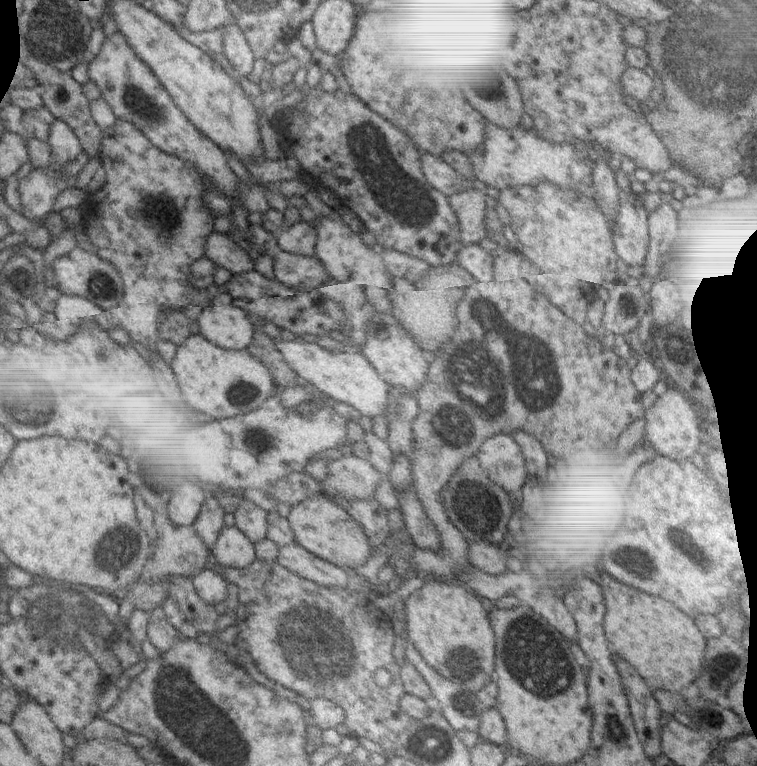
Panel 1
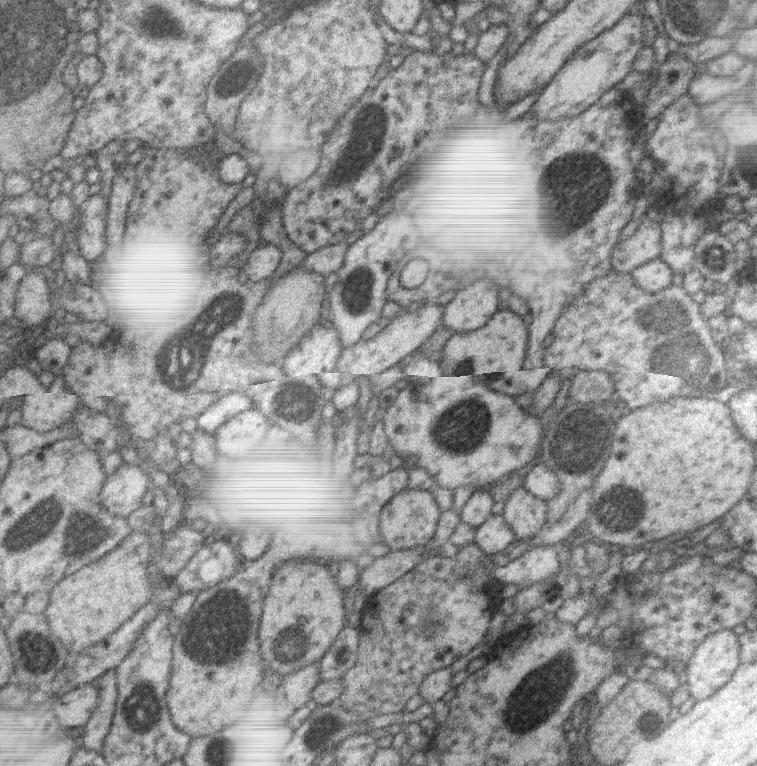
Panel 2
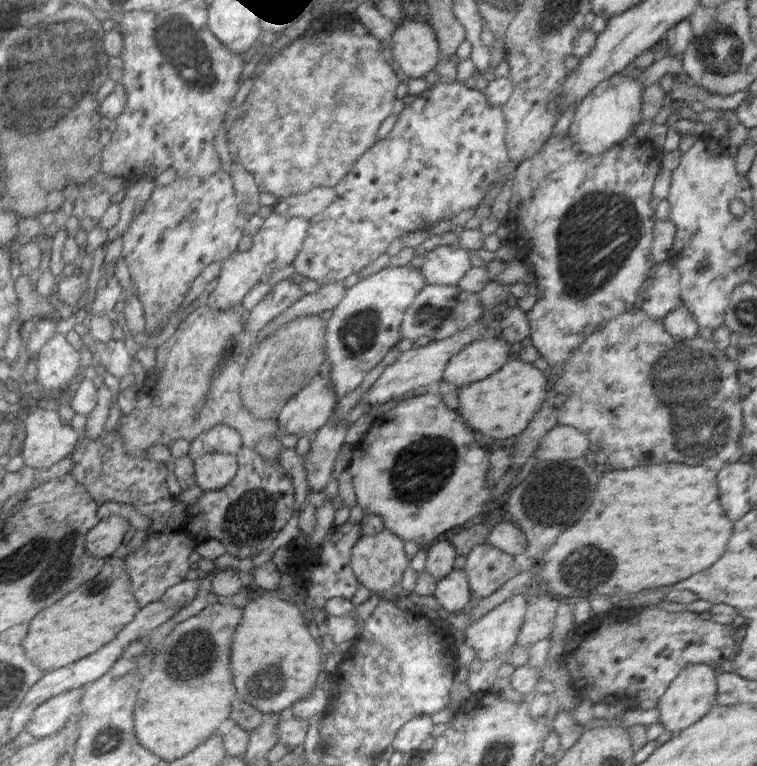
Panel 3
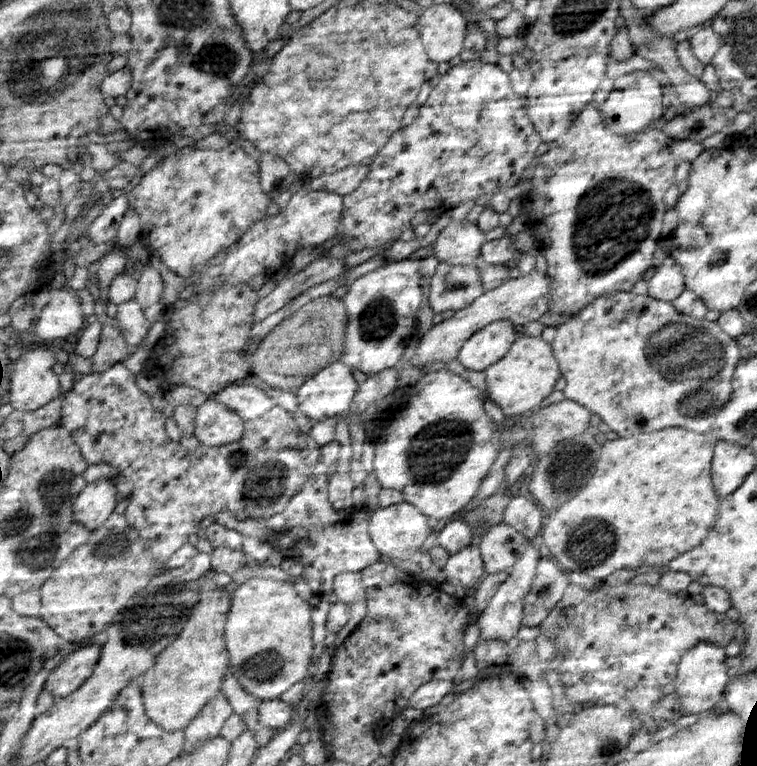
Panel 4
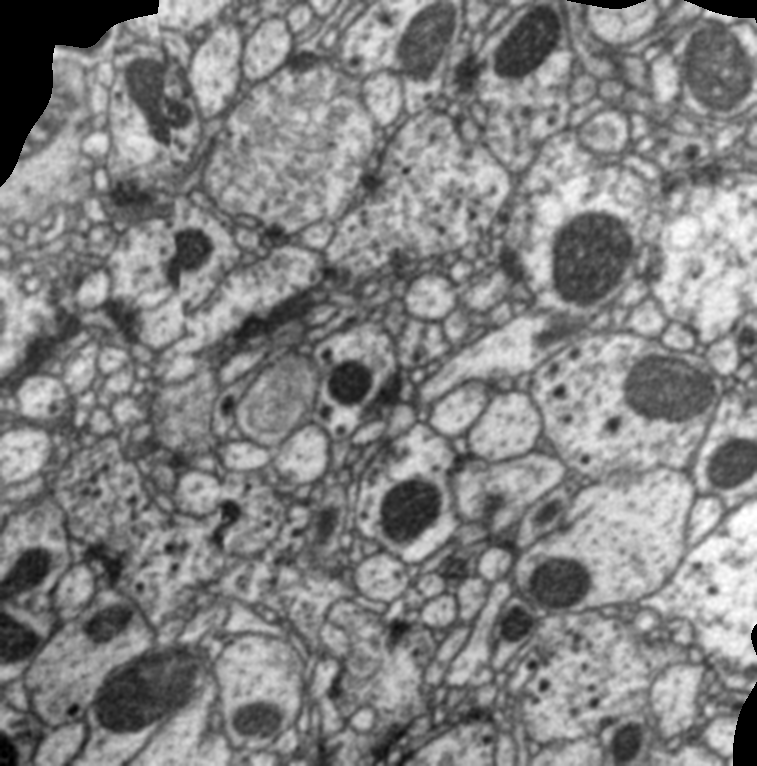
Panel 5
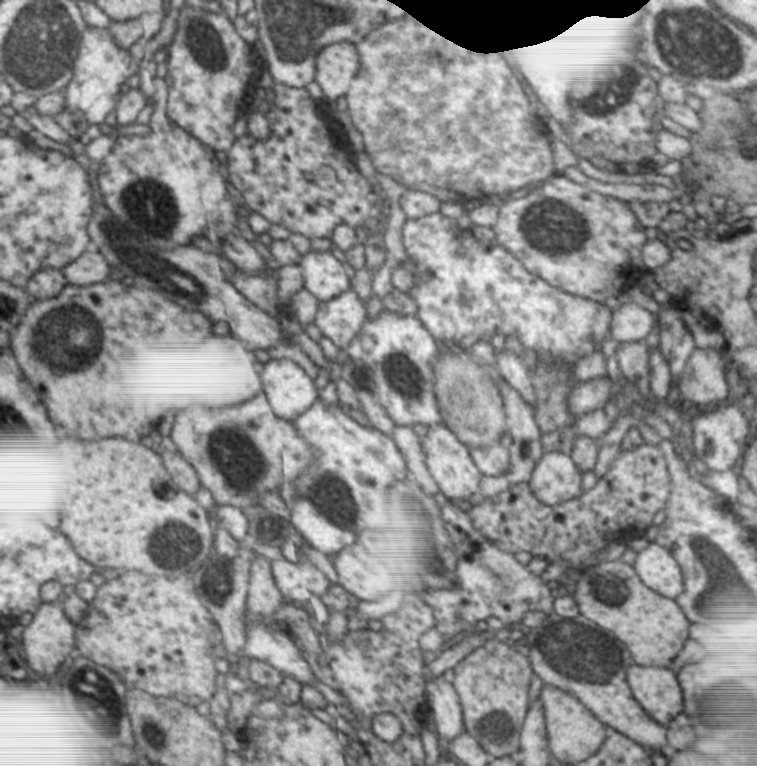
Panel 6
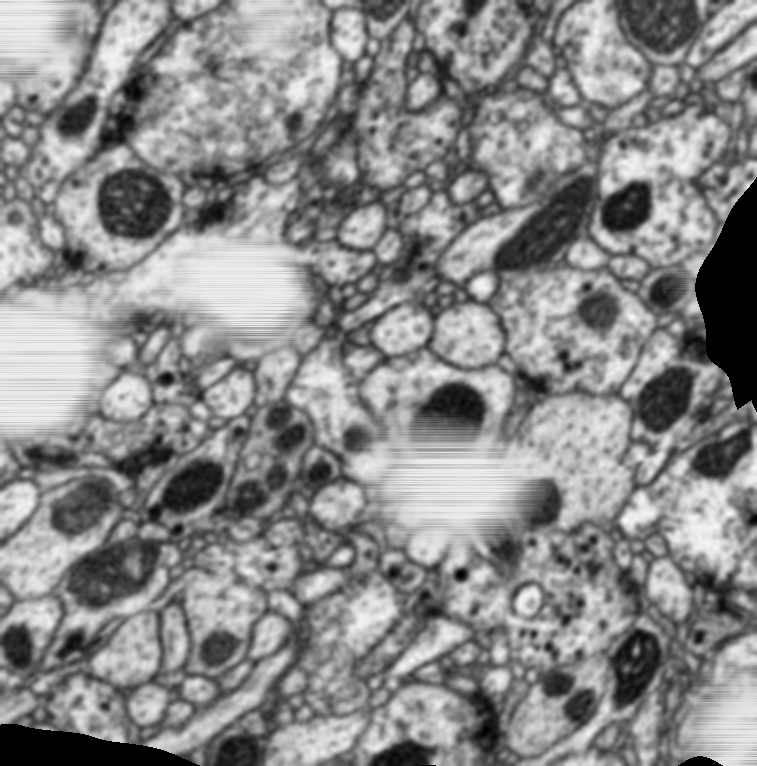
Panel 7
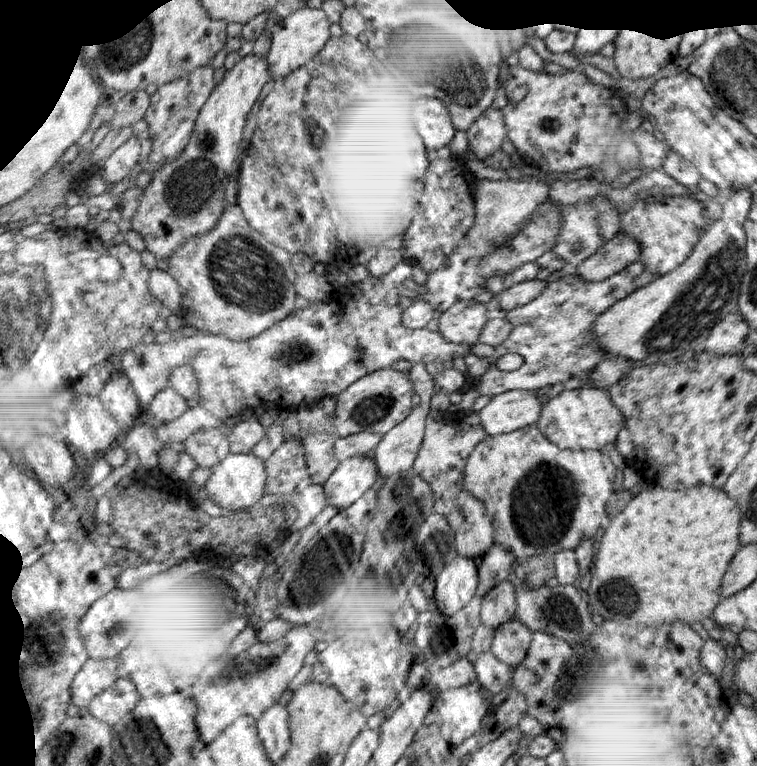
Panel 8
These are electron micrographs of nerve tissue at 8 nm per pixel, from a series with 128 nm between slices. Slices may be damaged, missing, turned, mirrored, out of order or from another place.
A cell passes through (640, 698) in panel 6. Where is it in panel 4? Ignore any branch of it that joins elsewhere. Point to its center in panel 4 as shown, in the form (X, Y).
(78, 669)

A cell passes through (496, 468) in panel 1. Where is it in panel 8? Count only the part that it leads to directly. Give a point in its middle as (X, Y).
(240, 483)

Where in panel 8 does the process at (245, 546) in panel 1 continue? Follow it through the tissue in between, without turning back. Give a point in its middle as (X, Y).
(512, 644)

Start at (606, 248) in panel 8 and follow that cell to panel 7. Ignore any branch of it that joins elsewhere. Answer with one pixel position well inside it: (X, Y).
(466, 189)

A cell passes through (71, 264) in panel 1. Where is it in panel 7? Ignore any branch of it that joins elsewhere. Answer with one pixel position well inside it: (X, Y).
(586, 254)

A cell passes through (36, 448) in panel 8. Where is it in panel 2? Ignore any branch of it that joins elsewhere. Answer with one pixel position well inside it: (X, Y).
(51, 401)

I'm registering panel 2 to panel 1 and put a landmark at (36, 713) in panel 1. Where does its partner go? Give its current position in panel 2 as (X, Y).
(710, 658)

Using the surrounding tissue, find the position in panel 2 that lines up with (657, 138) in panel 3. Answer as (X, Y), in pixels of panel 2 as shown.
(639, 97)

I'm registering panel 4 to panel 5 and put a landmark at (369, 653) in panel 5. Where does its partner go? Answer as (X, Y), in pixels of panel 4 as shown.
(382, 614)

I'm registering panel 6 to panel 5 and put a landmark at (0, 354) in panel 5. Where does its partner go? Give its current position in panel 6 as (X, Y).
(756, 318)

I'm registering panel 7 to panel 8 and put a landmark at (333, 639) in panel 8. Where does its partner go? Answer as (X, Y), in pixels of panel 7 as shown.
(209, 537)

